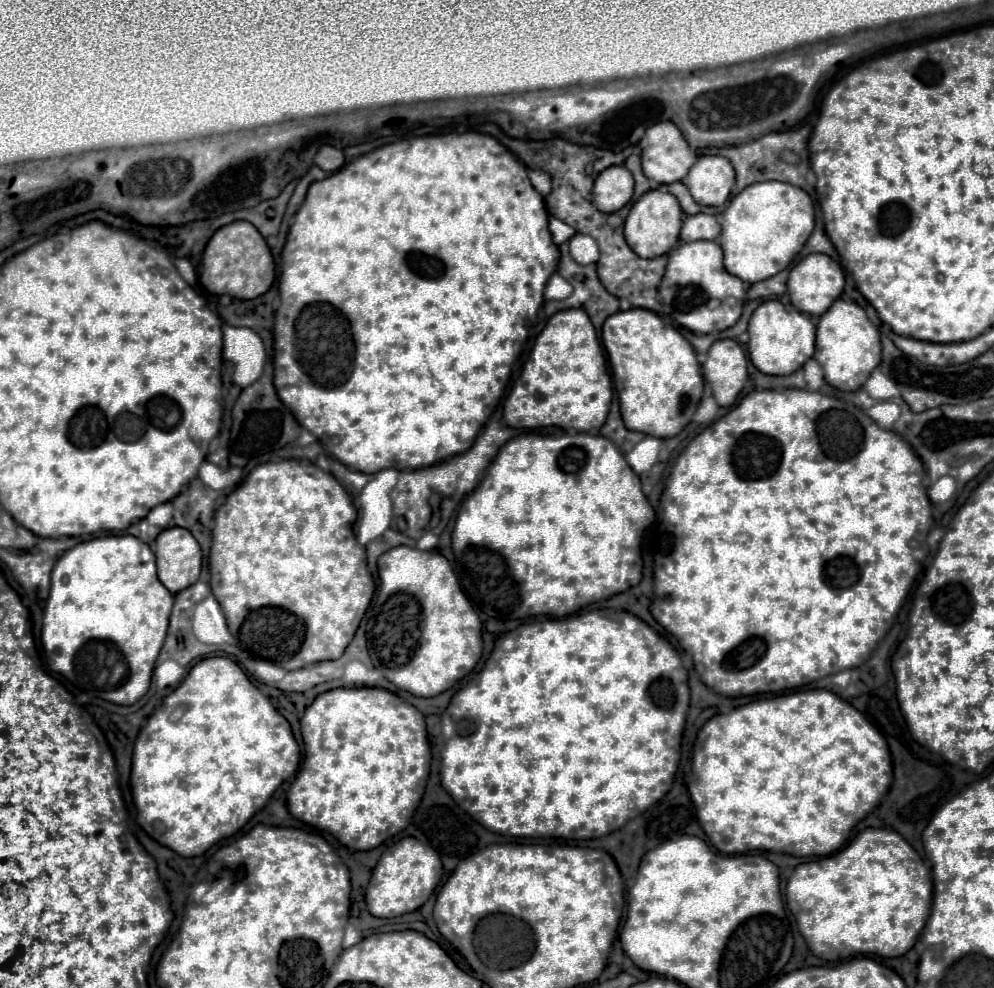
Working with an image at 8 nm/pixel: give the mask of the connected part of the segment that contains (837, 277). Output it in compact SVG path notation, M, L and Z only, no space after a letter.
M810 254L810 256L802 258L790 270L790 276L788 276L790 302L794 304L794 308L798 308L804 314L814 314L814 316L824 314L828 310L828 306L832 306L832 302L840 298L842 290L844 290L844 272L842 272L840 264L826 254Z

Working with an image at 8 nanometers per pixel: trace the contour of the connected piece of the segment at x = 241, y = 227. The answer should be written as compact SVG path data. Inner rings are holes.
M232 222L216 230L204 250L204 270L200 282L212 294L230 294L240 300L250 300L264 294L274 282L274 258L260 232L250 222Z

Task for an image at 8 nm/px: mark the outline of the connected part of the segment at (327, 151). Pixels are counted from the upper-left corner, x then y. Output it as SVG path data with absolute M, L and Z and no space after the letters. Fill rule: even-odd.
M322 146L314 158L316 166L320 166L324 172L336 172L344 166L344 154L342 150L336 150L332 146Z

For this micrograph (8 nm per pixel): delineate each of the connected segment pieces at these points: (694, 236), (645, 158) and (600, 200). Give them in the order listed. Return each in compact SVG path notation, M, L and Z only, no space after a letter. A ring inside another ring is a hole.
M694 214L686 216L680 232L682 242L696 242L696 240L716 240L720 234L720 224L716 216L710 214Z
M658 122L650 126L640 146L642 170L646 178L656 180L658 184L682 180L698 158L672 122Z
M610 166L608 170L600 172L594 190L592 190L592 204L606 214L618 212L622 206L626 206L634 192L634 180L632 174L626 170L626 166Z

